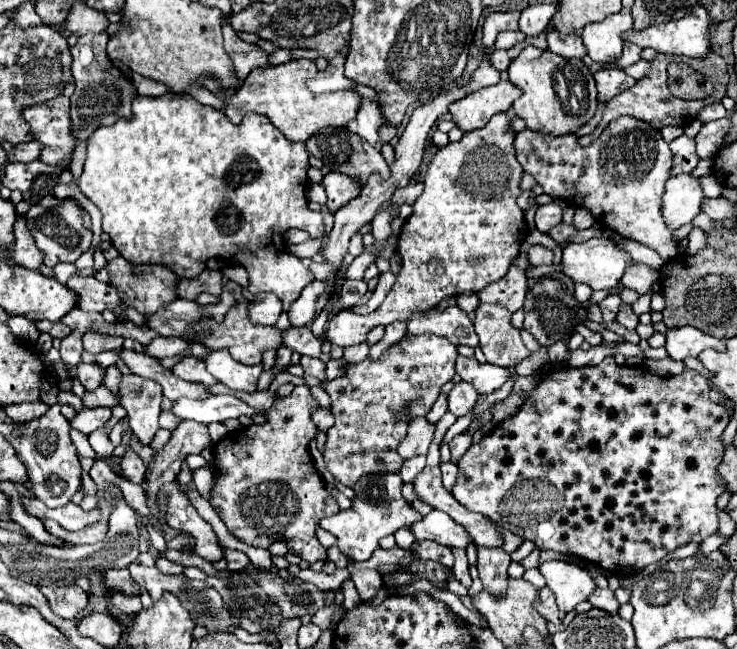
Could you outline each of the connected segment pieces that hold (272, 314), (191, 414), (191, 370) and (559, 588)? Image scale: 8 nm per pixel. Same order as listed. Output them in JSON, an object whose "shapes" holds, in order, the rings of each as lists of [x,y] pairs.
{"shapes":[[[[260,293],[248,309],[252,323],[274,325],[282,313],[282,301],[274,293]]],[[[210,395],[206,399],[178,399],[174,401],[170,413],[174,413],[180,419],[192,419],[198,423],[214,423],[214,421],[226,421],[232,417],[242,415],[256,415],[252,407],[248,407],[244,401],[240,401],[234,395]]],[[[184,357],[182,361],[178,361],[172,369],[170,369],[176,377],[192,381],[192,383],[202,383],[202,385],[214,385],[218,383],[208,371],[202,359],[196,357]]],[[[544,561],[538,571],[546,577],[546,587],[554,593],[560,611],[572,611],[578,603],[586,601],[596,589],[586,569],[566,561]]]]}

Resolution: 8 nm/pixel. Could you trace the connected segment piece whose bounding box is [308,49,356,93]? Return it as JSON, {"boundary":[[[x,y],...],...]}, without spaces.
{"boundary":[[[348,49],[340,51],[338,57],[334,57],[328,63],[328,69],[318,73],[314,79],[308,81],[308,87],[314,93],[324,93],[324,91],[336,91],[336,89],[352,89],[356,83],[344,77],[344,59],[346,59]]]}

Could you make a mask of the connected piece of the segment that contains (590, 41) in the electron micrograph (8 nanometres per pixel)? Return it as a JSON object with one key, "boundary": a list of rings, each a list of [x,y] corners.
{"boundary":[[[614,13],[606,17],[602,23],[590,23],[582,31],[582,41],[586,45],[588,57],[592,61],[610,63],[622,55],[622,33],[632,29],[630,13]]]}

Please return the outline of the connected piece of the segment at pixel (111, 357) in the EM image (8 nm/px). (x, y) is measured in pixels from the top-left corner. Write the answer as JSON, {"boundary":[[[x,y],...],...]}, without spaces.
{"boundary":[[[106,351],[106,353],[100,353],[100,355],[92,355],[92,353],[82,353],[82,361],[86,361],[86,363],[98,363],[98,365],[102,365],[102,367],[110,367],[110,365],[114,365],[116,361],[118,361],[118,357],[116,357],[116,351]]]}

